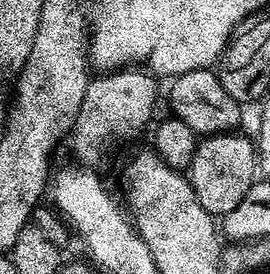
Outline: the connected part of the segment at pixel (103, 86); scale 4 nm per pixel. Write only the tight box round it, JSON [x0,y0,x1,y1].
[70,65,157,160]

